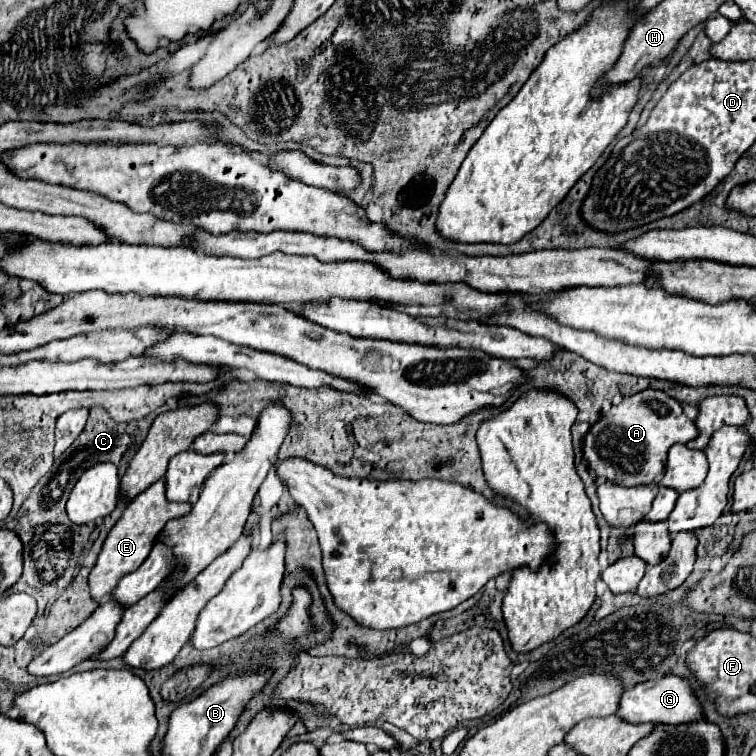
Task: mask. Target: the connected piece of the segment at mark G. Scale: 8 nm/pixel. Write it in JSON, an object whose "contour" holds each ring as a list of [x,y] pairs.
{"contour":[[[666,674],[662,678],[648,680],[648,682],[636,684],[634,688],[624,690],[616,714],[620,718],[624,718],[624,722],[634,722],[634,724],[642,724],[642,722],[680,724],[680,722],[692,722],[692,720],[702,718],[700,704],[696,700],[696,696],[692,694],[688,682],[680,676],[674,676],[674,674]]]}

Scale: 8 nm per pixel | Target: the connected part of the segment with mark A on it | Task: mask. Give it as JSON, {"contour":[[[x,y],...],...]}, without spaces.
{"contour":[[[644,390],[612,406],[610,416],[600,418],[584,442],[584,458],[596,476],[620,486],[658,484],[664,474],[666,452],[676,442],[688,442],[698,436],[696,424],[684,416],[678,400],[662,390]]]}

